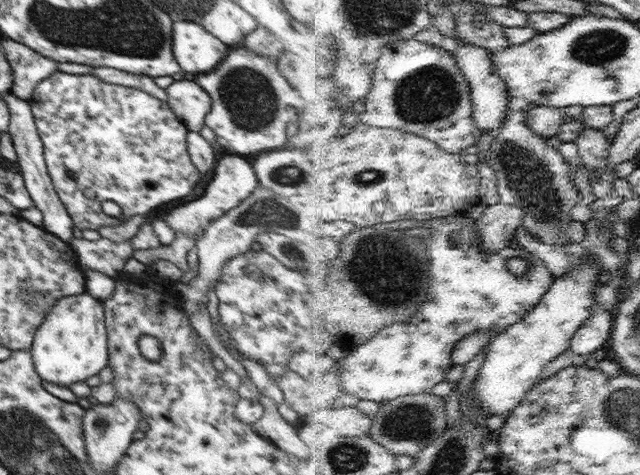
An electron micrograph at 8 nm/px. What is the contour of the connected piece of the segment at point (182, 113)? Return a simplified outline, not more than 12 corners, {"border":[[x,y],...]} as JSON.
{"border":[[192,80],[174,81],[169,107],[199,133],[211,109],[210,95]]}

